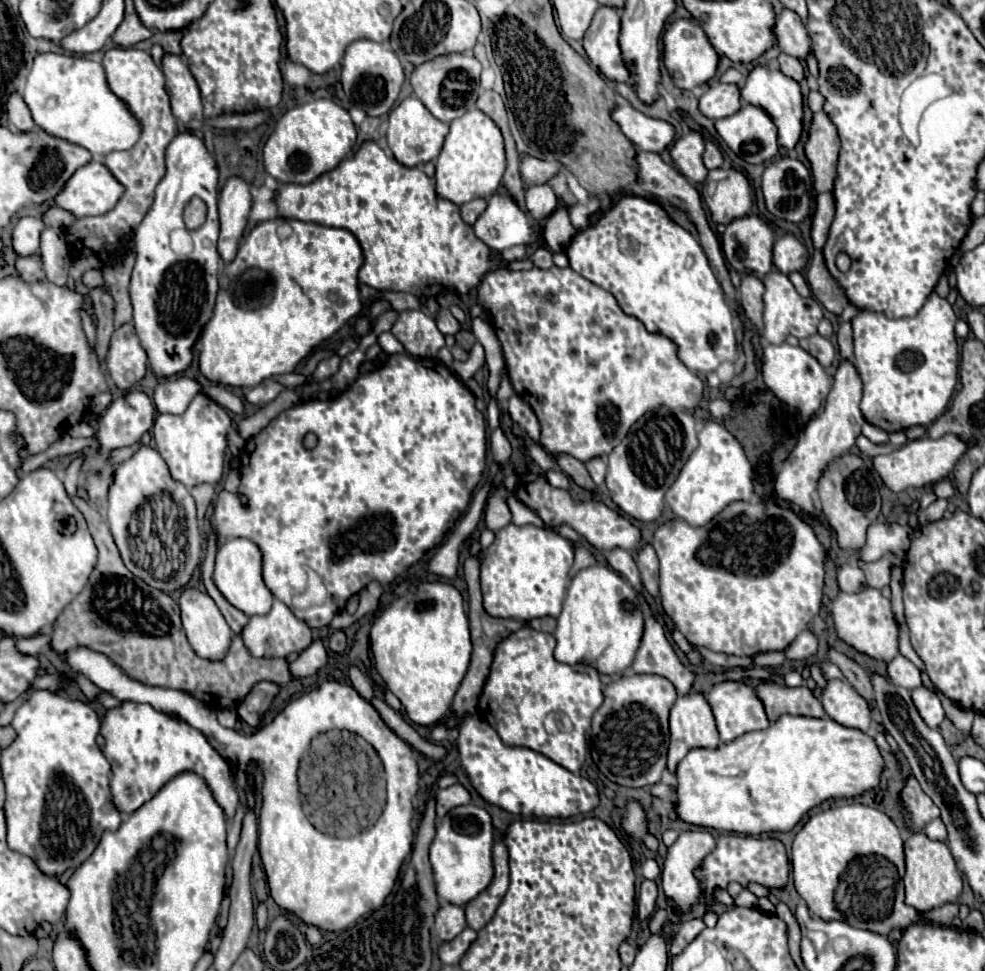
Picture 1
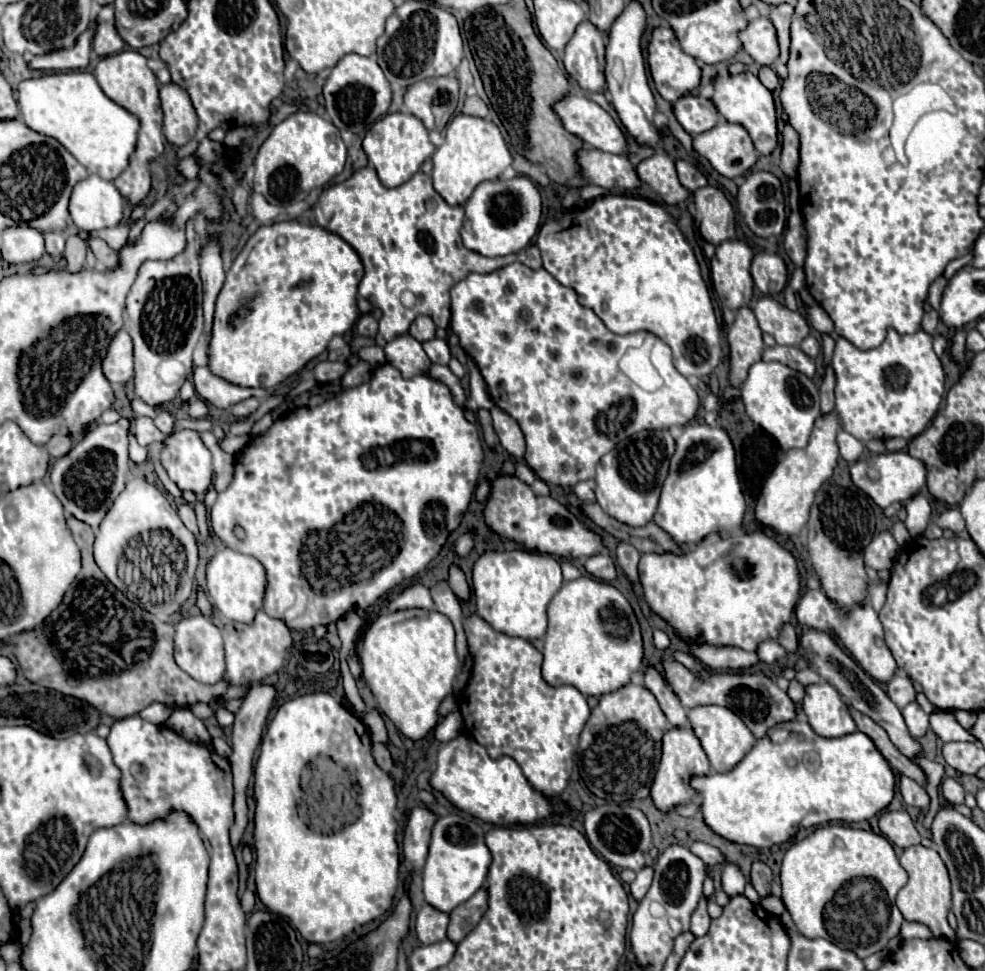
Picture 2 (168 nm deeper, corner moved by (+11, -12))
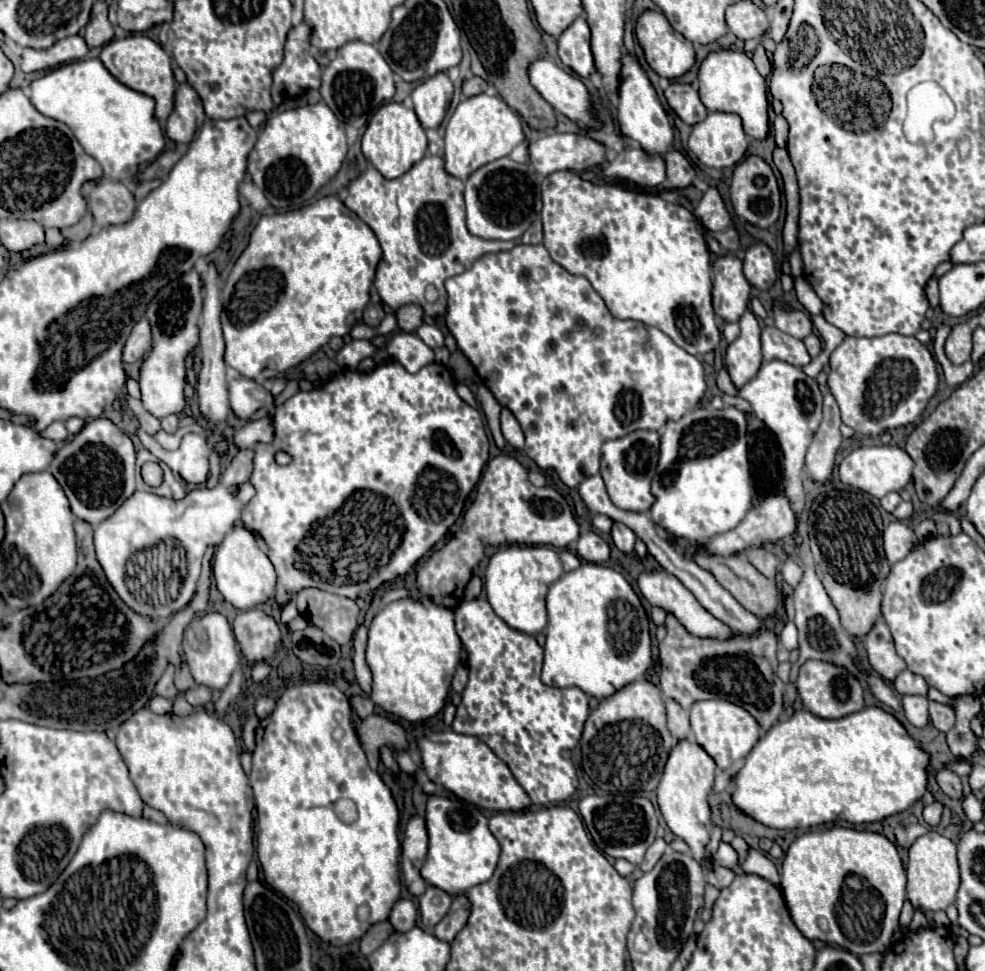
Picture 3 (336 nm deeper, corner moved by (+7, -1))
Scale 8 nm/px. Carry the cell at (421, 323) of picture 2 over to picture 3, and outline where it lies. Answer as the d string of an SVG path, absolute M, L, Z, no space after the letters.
M404 305L396 317L402 331L416 331L424 323L424 309L420 305Z

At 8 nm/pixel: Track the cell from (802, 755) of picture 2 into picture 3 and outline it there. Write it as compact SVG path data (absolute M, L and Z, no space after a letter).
M868 707L842 719L820 719L802 709L786 721L778 721L758 739L742 769L734 775L732 803L750 819L772 829L814 827L828 821L872 823L916 803L926 791L926 777L928 755L890 713Z

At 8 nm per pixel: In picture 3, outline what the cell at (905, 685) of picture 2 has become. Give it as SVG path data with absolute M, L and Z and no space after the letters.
M902 671L896 679L894 679L894 689L900 695L926 695L928 685L924 681L922 675L916 675L912 671Z

